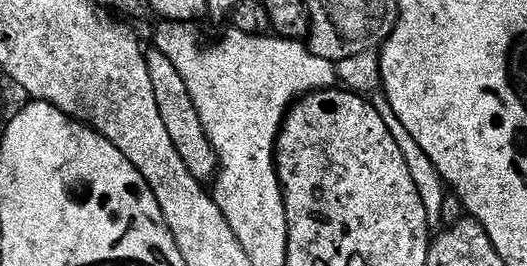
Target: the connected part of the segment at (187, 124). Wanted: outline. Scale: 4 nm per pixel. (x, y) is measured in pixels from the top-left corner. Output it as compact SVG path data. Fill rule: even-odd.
M155 49L147 52L150 69L150 85L154 85L154 98L158 101L158 113L162 113L162 121L170 132L170 141L174 141L174 149L195 179L201 181L215 180L218 174L216 151L212 148L210 137L206 137L206 129L202 129L202 117L198 117L198 109L194 109L194 101L190 101L190 93L186 89L186 81L170 65L170 57L166 57Z

